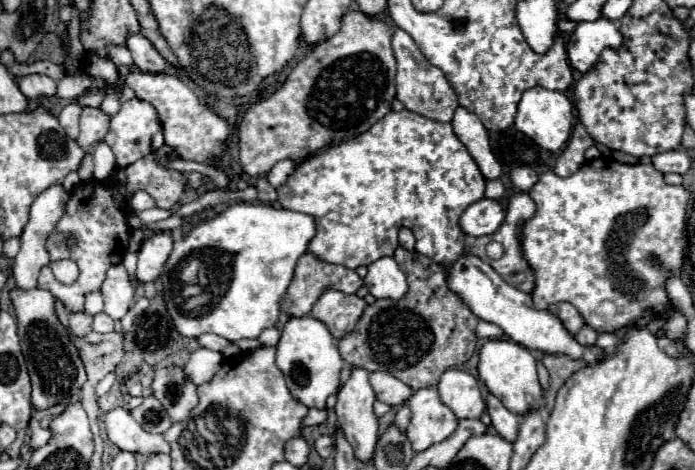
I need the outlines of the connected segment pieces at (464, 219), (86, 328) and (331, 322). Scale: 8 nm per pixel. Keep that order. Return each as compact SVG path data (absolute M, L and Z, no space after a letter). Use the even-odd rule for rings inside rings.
M483 198L471 204L461 216L461 228L469 236L487 236L499 230L505 220L505 208L499 200Z
M85 312L69 314L69 332L73 336L79 336L79 338L87 336L91 332L91 322L93 322L93 318L89 314L85 314Z
M325 290L319 296L319 300L315 302L315 306L311 308L311 316L321 320L335 338L343 338L345 334L349 334L355 328L365 306L367 306L365 300L361 300L355 294ZM339 316L343 316L343 328L341 330L337 328Z

